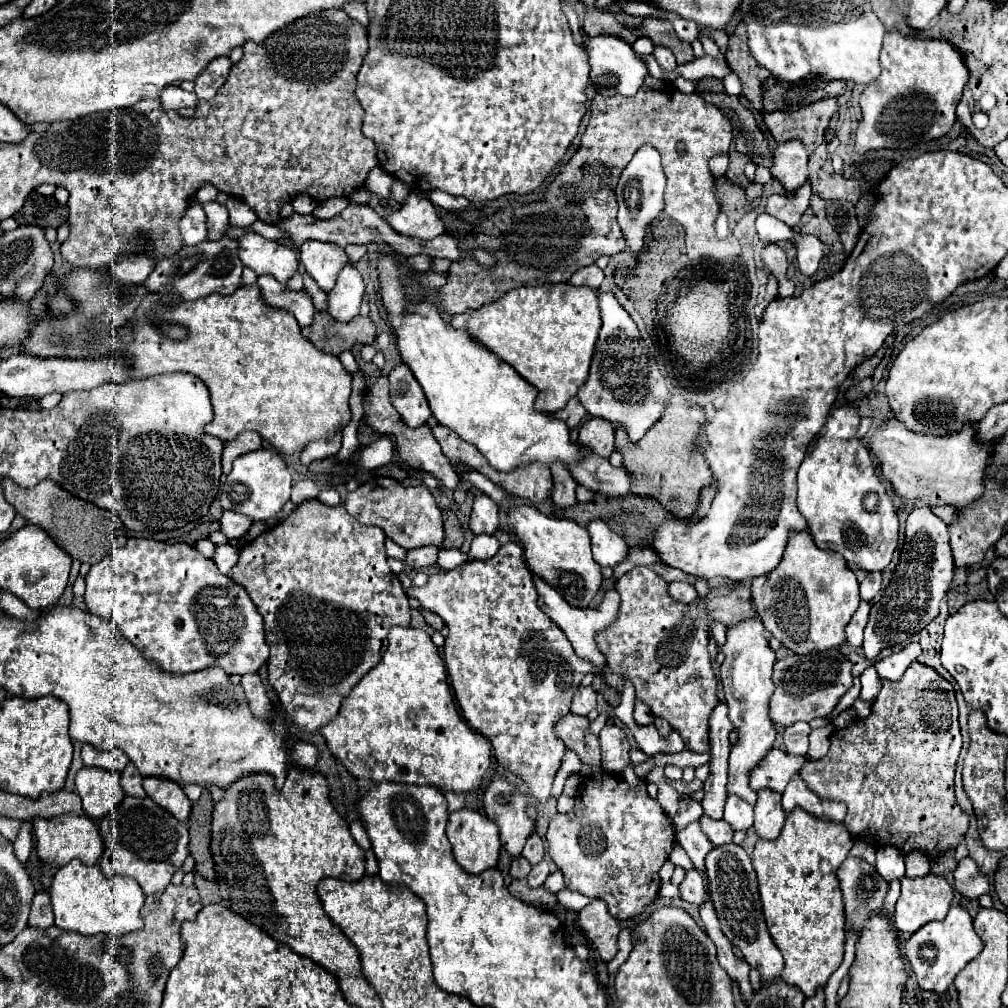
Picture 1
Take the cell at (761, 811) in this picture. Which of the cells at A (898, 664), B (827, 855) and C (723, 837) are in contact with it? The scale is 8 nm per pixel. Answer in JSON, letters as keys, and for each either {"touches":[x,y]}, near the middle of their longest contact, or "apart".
{"A":"apart","B":{"touches":[780,832]},"C":"apart"}

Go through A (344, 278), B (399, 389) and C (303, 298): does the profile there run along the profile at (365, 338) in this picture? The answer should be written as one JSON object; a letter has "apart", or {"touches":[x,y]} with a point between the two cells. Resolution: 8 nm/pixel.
{"A":{"touches":[341,321]},"B":"apart","C":{"touches":[311,323]}}

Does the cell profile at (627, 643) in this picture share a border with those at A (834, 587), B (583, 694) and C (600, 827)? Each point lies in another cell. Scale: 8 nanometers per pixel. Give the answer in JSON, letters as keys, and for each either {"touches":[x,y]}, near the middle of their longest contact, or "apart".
{"A":{"touches":[752,601]},"B":"apart","C":"apart"}

